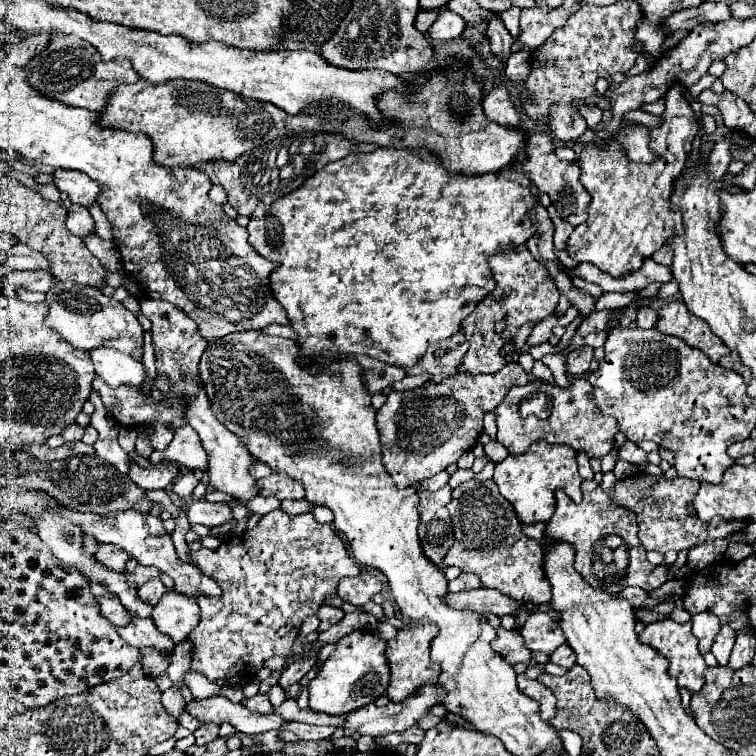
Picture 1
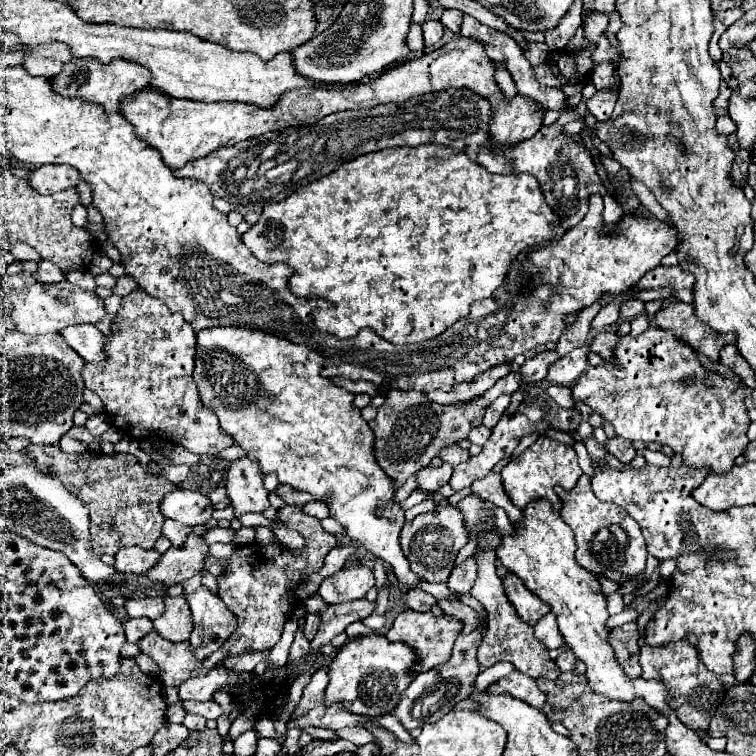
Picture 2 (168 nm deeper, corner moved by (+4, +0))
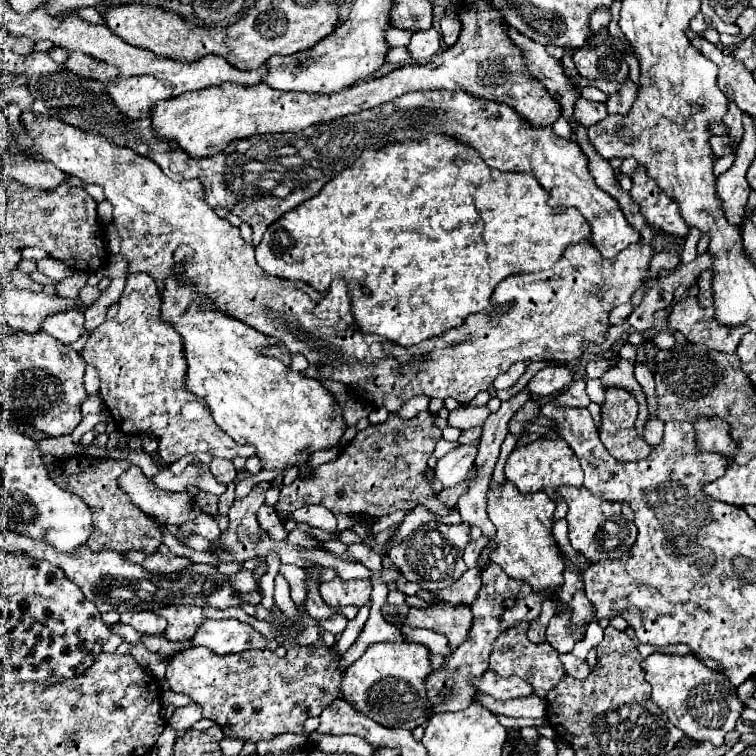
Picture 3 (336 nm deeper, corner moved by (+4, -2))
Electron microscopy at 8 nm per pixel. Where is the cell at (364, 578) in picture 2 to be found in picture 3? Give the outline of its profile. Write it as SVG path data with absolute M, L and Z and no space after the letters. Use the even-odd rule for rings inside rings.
M332 579L320 583L320 595L326 605L330 607L342 607L342 605L354 605L362 607L370 601L372 583L368 579Z

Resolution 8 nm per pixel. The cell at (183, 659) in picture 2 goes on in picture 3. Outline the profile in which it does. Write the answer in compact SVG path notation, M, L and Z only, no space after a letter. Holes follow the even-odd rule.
M296 645L288 649L286 657L282 659L278 659L270 649L216 657L216 653L212 653L210 649L194 647L168 659L166 681L170 683L172 691L186 693L194 703L200 703L204 709L202 715L214 721L224 731L224 737L252 741L252 743L258 743L262 739L270 741L272 737L282 733L296 733L309 737L309 733L304 731L304 721L308 717L318 717L324 707L328 707L334 699L340 697L340 681L344 675L344 669L340 671L338 667L340 659L342 655L336 655L328 645L312 645L312 647Z

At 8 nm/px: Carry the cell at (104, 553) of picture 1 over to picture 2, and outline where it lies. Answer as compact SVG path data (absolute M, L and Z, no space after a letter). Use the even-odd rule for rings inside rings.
M122 547L114 555L114 569L120 573L146 573L156 561L160 553L156 549L142 549L142 547Z

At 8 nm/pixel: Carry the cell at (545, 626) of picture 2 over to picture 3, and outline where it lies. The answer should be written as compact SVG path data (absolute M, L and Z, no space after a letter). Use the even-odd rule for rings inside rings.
M558 613L550 619L546 639L558 653L570 653L574 649L574 643L584 639L584 633L586 629L580 629L580 633L572 633L572 629L568 629L568 613Z

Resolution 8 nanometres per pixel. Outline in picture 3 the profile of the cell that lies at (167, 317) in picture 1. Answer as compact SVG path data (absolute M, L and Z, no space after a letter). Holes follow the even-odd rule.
M130 273L118 305L120 305L118 313L112 319L106 319L100 327L96 327L90 333L90 339L82 351L84 361L96 365L100 373L100 393L118 429L126 435L156 435L162 443L162 451L166 455L168 465L172 465L174 461L178 461L188 453L210 453L212 457L222 457L222 459L254 456L253 446L240 445L232 437L228 437L214 423L204 401L200 397L194 397L194 393L186 391L184 387L186 359L180 345L180 335L172 325L160 319L160 293L154 279L148 273Z

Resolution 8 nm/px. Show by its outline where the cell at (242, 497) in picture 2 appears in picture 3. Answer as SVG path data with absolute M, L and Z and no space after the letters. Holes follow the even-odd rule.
M262 505L256 515L258 515L258 523L260 523L262 531L268 533L270 539L274 539L274 541L286 541L286 539L288 539L288 531L284 529L284 523L282 523L280 517L276 515L274 507Z

